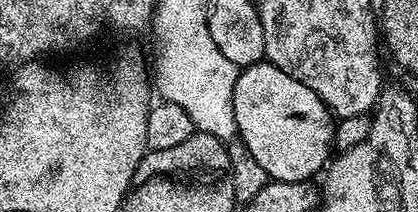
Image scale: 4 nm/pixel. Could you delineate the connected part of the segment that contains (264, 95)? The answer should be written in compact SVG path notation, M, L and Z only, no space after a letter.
M262 61L251 64L238 74L233 94L233 112L240 142L245 143L251 157L255 157L259 165L263 165L270 180L279 183L303 183L312 180L312 175L320 176L323 168L330 162L329 150L332 152L335 147L334 116L323 100L311 89L307 89L307 85L283 73L283 69L279 69L274 63Z

